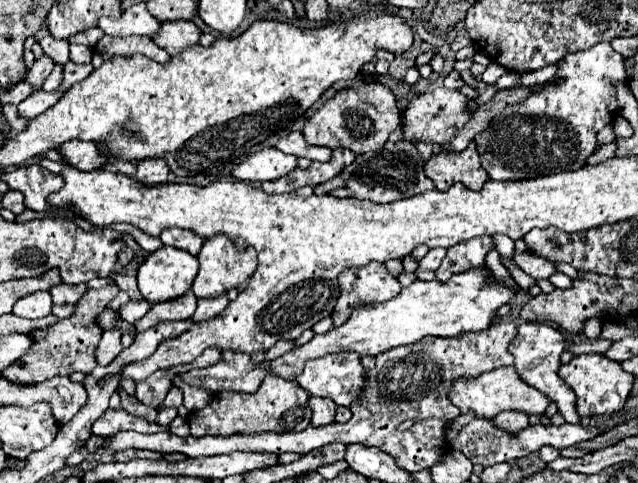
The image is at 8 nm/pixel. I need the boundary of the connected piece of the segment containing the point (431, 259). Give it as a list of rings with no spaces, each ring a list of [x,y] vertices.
[[[443,248],[429,250],[429,252],[425,254],[425,258],[419,260],[419,268],[417,268],[417,272],[425,272],[425,270],[433,270],[433,272],[435,272],[435,270],[439,268],[441,260],[445,258],[445,252],[447,252],[447,250],[443,250]]]

